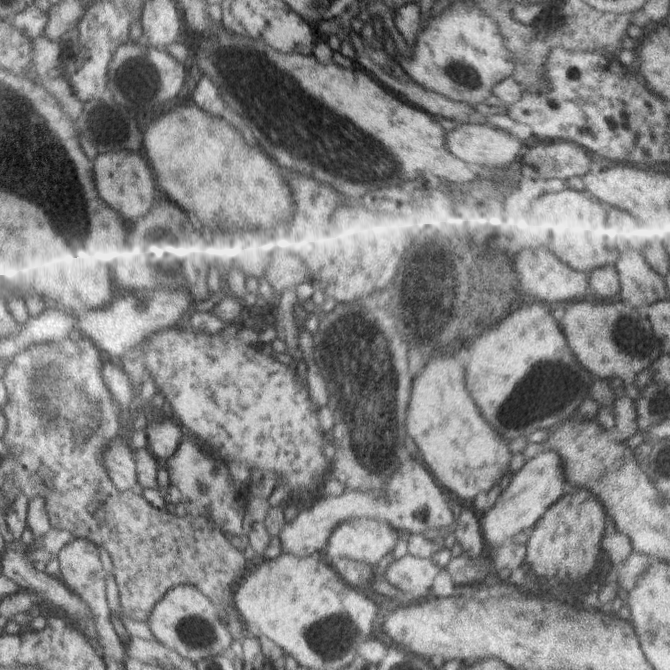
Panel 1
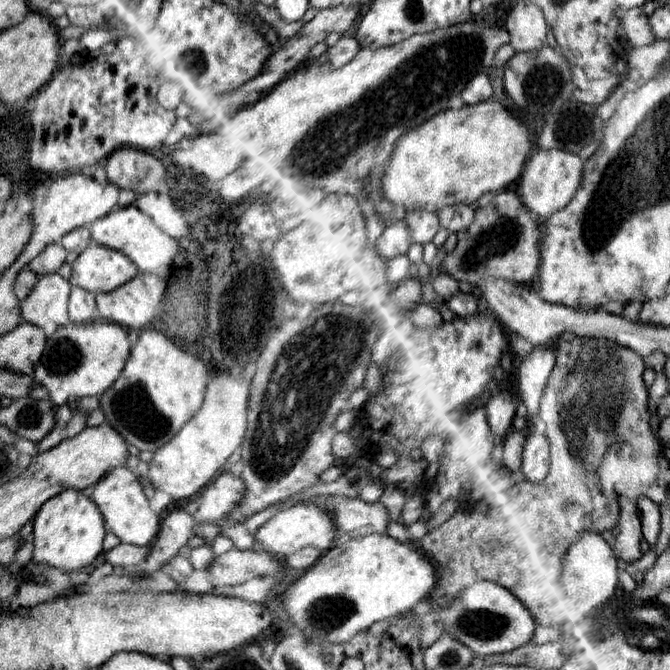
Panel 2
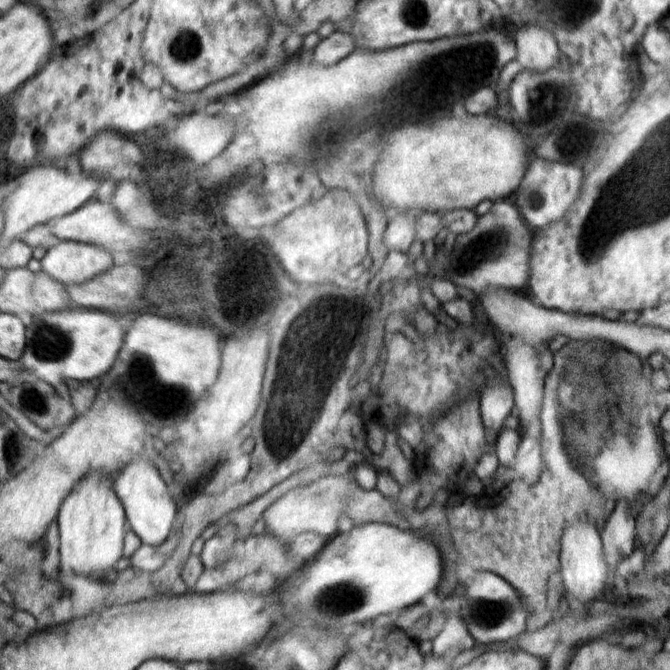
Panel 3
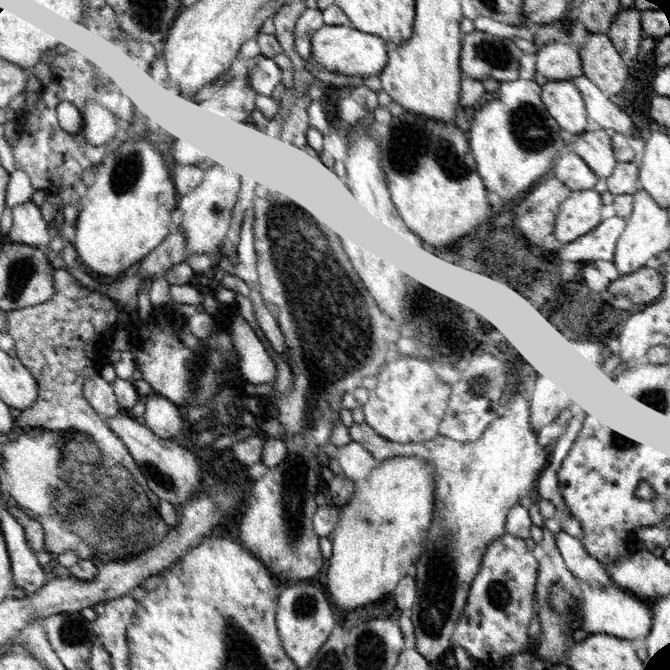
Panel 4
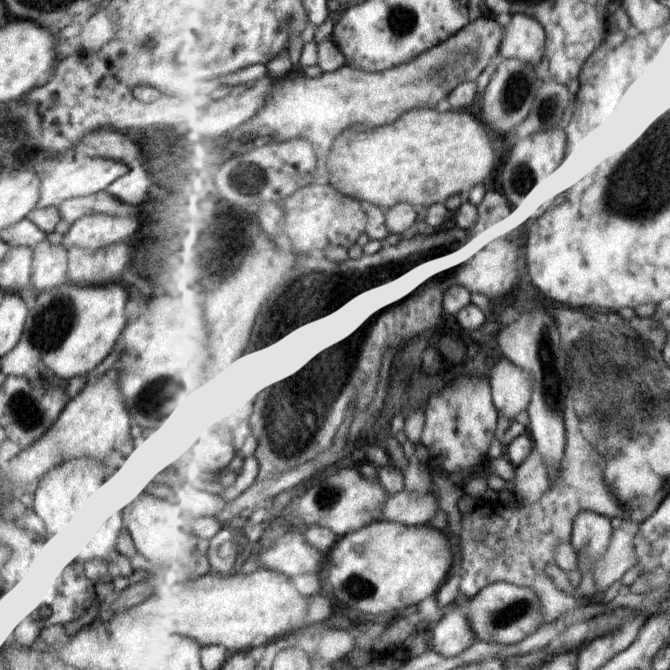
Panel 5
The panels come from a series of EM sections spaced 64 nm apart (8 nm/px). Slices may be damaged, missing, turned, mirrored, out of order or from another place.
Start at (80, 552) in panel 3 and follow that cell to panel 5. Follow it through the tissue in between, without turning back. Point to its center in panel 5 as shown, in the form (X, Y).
(71, 497)

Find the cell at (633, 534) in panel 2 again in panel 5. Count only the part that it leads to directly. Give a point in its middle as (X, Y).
(620, 556)

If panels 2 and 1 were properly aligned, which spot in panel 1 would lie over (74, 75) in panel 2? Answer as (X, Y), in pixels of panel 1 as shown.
(621, 81)

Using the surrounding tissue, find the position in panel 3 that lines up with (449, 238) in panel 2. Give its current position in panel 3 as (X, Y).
(447, 241)

